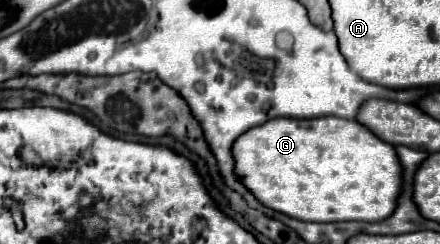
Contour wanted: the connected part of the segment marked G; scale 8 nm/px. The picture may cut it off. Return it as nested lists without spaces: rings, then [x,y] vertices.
[[[322,116],[314,120],[272,118],[250,128],[232,144],[234,174],[256,196],[256,200],[276,212],[304,222],[342,222],[342,220],[382,220],[396,208],[398,198],[398,156],[394,146],[378,140],[356,120]]]

